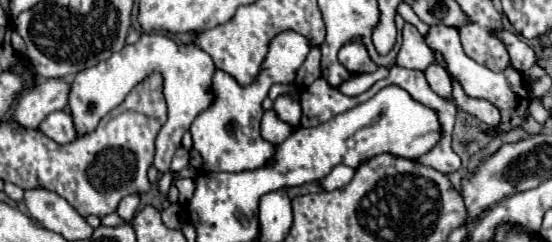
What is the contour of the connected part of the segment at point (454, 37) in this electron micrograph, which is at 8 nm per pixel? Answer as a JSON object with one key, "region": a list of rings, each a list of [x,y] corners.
{"region":[[[432,25],[428,29],[428,33],[424,35],[424,41],[428,43],[430,49],[434,49],[436,53],[440,53],[446,61],[446,69],[450,73],[452,79],[458,79],[464,93],[468,97],[476,97],[476,99],[486,99],[492,105],[496,105],[500,109],[501,121],[500,129],[502,131],[510,131],[514,127],[518,127],[526,113],[528,113],[528,103],[530,103],[530,93],[528,93],[528,83],[524,79],[524,75],[520,75],[520,71],[516,71],[514,67],[508,67],[506,71],[494,73],[484,65],[478,65],[474,59],[470,59],[460,45],[460,37],[458,37],[458,29],[456,27],[444,27],[444,25]]]}

